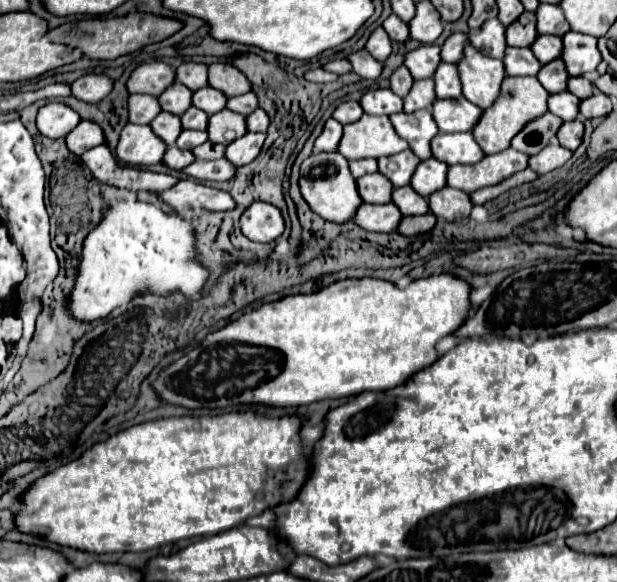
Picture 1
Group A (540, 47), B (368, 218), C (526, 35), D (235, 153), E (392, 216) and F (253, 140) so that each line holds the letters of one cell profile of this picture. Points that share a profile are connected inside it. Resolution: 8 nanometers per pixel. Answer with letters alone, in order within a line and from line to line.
A
B E
C
D F

